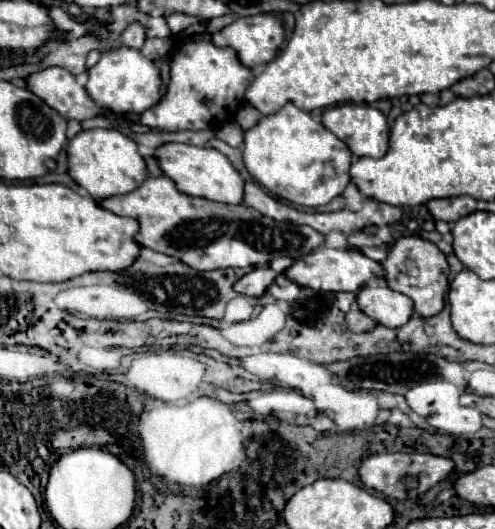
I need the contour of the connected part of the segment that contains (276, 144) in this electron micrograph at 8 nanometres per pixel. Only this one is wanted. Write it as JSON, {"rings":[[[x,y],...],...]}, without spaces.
{"rings":[[[291,102],[279,112],[263,116],[257,126],[245,132],[243,162],[249,174],[267,192],[298,207],[316,208],[341,195],[350,182],[351,158],[345,142]]]}

